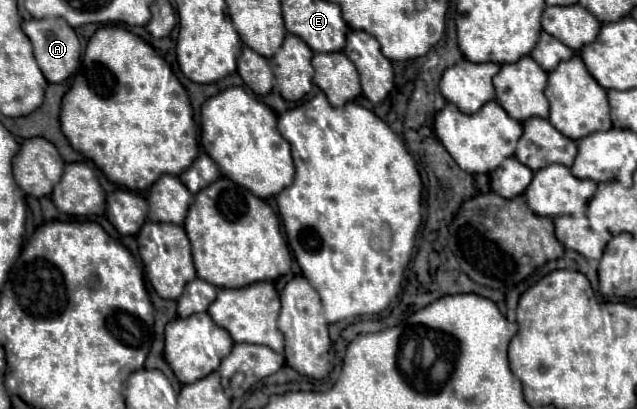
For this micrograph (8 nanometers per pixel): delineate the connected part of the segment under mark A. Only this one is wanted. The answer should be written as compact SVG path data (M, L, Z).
M44 17L44 19L30 19L22 23L24 33L30 37L34 45L34 57L44 73L44 77L50 83L62 83L68 79L80 61L80 41L74 33L74 29L62 19L62 17Z

